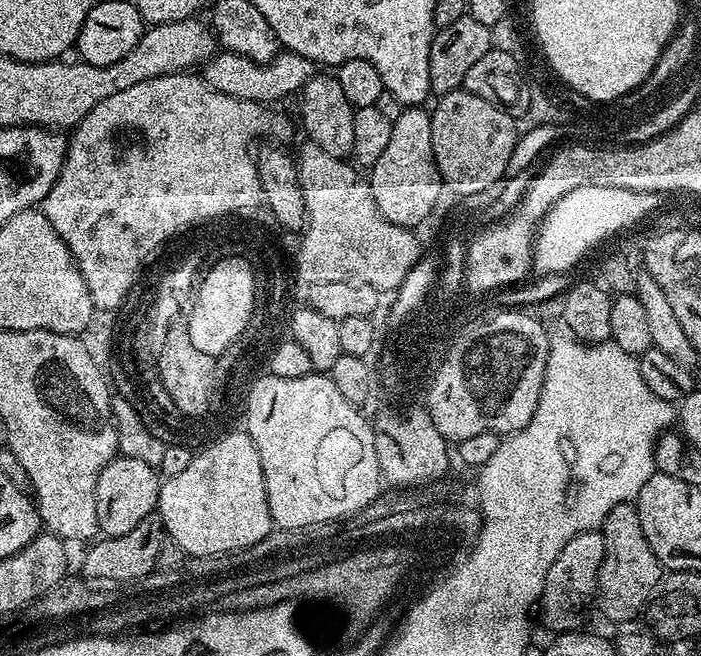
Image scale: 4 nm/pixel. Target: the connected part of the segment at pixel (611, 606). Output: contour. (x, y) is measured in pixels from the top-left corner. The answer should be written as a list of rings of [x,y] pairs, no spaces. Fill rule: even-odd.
[[[635,503],[619,504],[606,514],[602,525],[604,534],[604,557],[598,570],[595,603],[600,603],[600,612],[616,624],[639,617],[648,607],[656,583],[662,575],[660,559],[650,550],[646,534],[642,534],[642,522],[636,513]]]

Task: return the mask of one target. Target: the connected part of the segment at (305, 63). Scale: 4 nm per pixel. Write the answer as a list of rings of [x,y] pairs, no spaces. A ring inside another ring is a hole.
[[[220,50],[202,68],[202,79],[213,92],[230,94],[239,100],[257,100],[265,106],[271,105],[271,100],[284,100],[292,95],[295,97],[313,75],[312,61],[302,58],[302,54],[287,50],[280,50],[272,60],[264,63],[252,61],[242,54]]]

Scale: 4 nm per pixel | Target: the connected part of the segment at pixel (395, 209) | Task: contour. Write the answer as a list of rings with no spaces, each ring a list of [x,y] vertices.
[[[408,106],[392,121],[390,142],[378,162],[370,165],[366,179],[372,187],[374,202],[385,220],[403,228],[419,229],[419,224],[431,214],[440,200],[442,181],[436,168],[432,141],[432,114],[424,106]]]

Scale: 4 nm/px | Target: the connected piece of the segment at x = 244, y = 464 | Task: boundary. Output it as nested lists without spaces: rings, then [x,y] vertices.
[[[231,436],[199,449],[184,473],[161,483],[158,514],[171,543],[188,556],[218,555],[261,541],[274,525],[258,450],[251,438]]]

